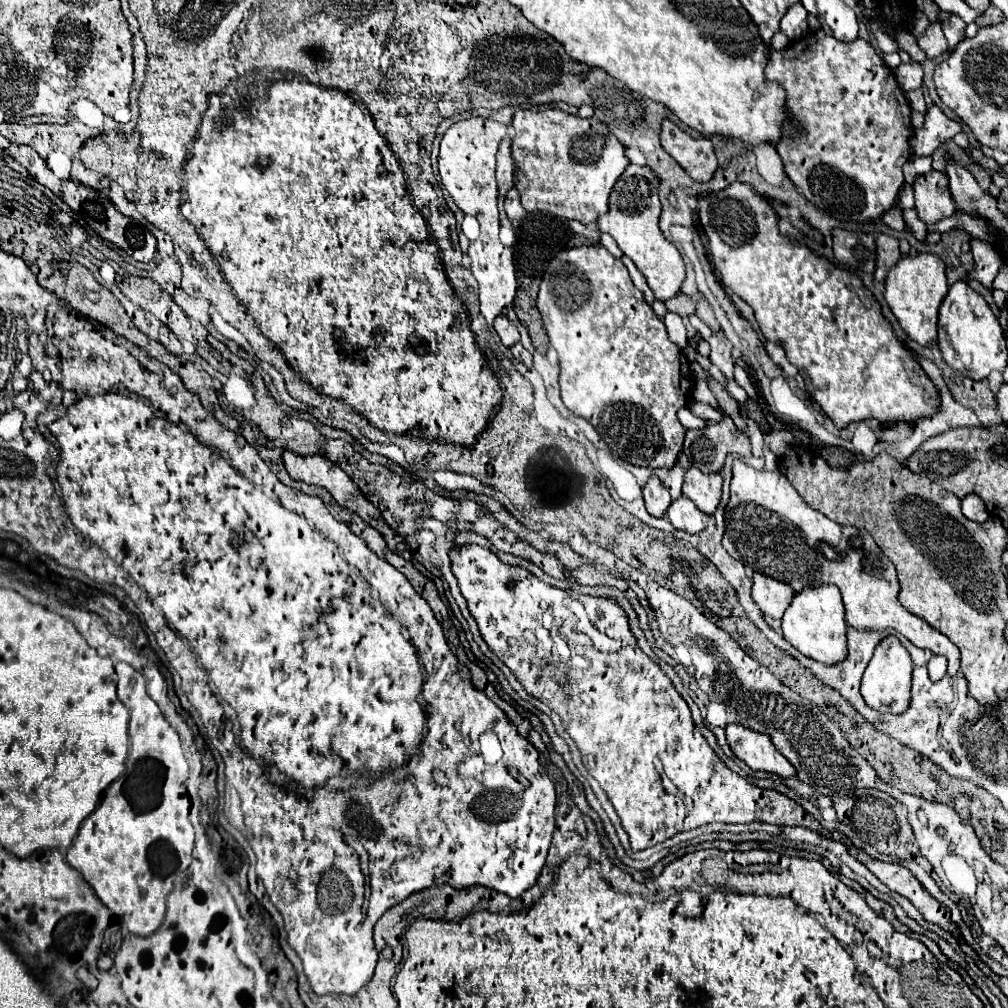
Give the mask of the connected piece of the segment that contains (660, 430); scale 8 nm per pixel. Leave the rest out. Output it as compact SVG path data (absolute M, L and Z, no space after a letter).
M602 245L560 251L550 261L540 283L536 307L542 313L550 343L560 357L560 389L564 405L574 415L590 421L616 457L638 467L672 469L686 435L676 411L686 407L696 381L690 361L668 339L664 323L634 287L624 263L612 257Z

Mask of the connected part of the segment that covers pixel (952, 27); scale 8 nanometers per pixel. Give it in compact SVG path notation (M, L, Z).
M952 15L948 21L942 21L942 29L944 29L944 35L948 39L948 51L954 51L956 45L964 39L966 23L958 15Z

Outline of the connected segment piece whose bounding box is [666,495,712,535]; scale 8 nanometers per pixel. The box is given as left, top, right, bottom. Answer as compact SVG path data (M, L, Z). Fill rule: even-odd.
M684 495L680 499L676 499L676 501L672 501L672 505L668 507L666 515L668 515L668 521L676 529L692 533L692 535L704 531L712 523L712 517L704 515L702 511L696 511L694 503Z

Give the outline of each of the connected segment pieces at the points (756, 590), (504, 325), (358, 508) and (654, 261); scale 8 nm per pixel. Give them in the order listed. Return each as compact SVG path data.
M760 573L754 575L752 599L766 615L782 619L792 597L794 597L792 587L784 587L784 583L776 583L776 579L768 579L766 575Z
M500 315L500 317L494 321L494 329L496 329L500 341L502 341L506 347L512 347L514 343L520 341L518 329L516 329L516 325L514 325L508 317L502 317L502 315Z
M284 451L282 459L284 459L284 467L286 467L288 475L290 475L294 481L304 481L304 483L310 483L310 485L324 487L324 489L334 497L334 501L336 501L340 507L346 507L346 509L354 511L354 513L360 515L368 525L372 525L374 529L378 529L378 531L382 533L382 537L386 539L386 545L388 545L390 551L402 553L402 551L406 549L404 539L402 539L400 535L396 535L396 533L386 525L386 521L382 519L380 511L364 499L364 495L362 495L360 489L354 485L354 481L352 481L336 463L332 463L328 457L324 457L324 455L304 455L304 457L302 457L302 455L294 455L292 451Z
M628 165L610 193L608 213L600 215L596 223L602 233L608 233L616 239L616 243L624 251L624 255L630 257L632 263L638 267L638 271L646 277L652 293L654 293L654 299L668 301L668 299L676 297L680 291L680 285L684 281L684 261L682 261L678 249L664 239L664 235L658 227L660 199L658 199L656 187L658 187L658 179L650 171L650 167Z

